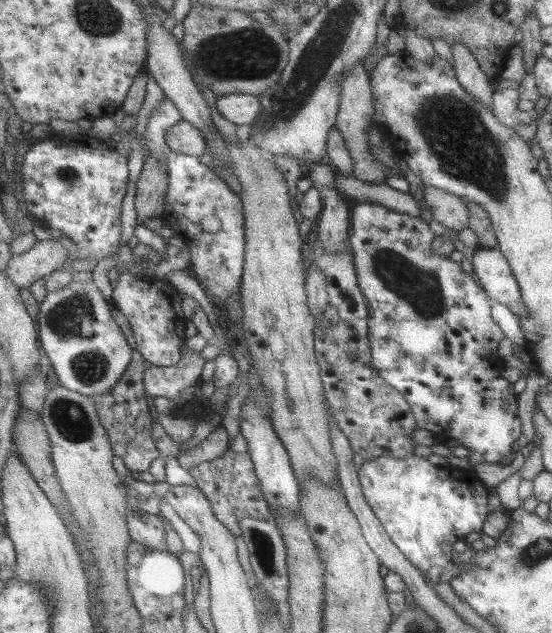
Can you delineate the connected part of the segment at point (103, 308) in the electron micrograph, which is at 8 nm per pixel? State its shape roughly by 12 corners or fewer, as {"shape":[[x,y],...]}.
{"shape":[[93,279],[49,292],[39,340],[62,386],[94,396],[133,361]]}

